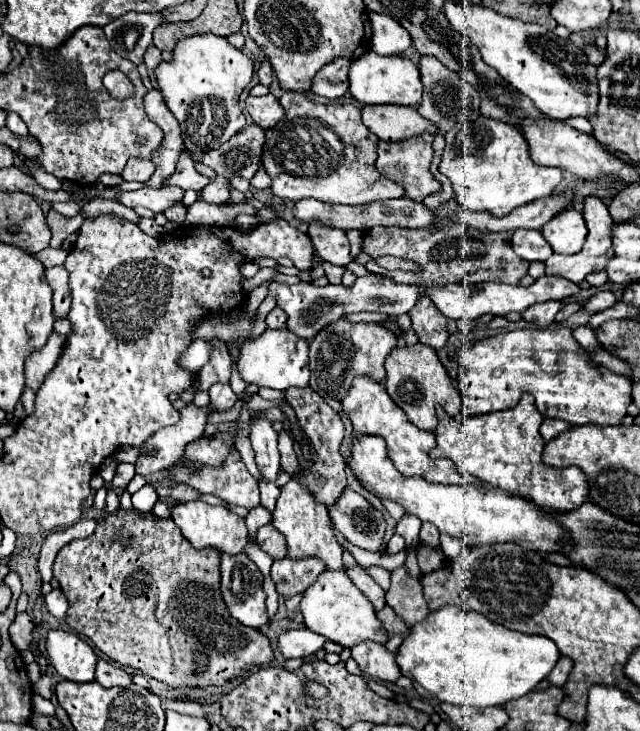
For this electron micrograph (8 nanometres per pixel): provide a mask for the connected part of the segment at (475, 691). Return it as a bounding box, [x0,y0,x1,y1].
[395,605,559,709]

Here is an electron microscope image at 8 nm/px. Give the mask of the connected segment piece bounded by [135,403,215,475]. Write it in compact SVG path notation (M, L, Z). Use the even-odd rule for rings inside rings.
M187 403L179 411L181 417L175 425L159 429L149 441L145 441L145 445L141 445L139 459L135 463L137 473L151 475L175 465L183 457L185 447L203 435L207 417L213 411L215 409L211 405L197 407L195 403Z

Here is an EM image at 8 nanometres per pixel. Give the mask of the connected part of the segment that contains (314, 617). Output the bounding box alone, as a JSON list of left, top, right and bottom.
[301,571,387,649]

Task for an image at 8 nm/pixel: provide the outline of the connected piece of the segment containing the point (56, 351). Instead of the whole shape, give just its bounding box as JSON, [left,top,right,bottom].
[25,333,65,391]

